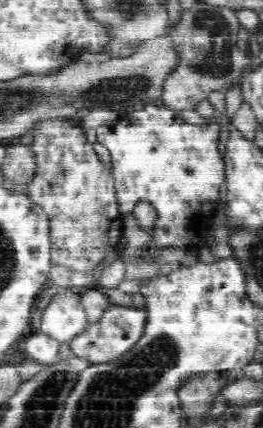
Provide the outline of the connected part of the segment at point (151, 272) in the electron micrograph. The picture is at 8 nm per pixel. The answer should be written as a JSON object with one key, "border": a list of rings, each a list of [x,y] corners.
{"border":[[[148,104],[141,110],[130,116],[121,116],[113,124],[104,124],[97,127],[97,142],[106,147],[111,154],[111,167],[115,183],[118,207],[122,214],[132,212],[138,201],[147,201],[158,212],[158,221],[154,229],[150,231],[152,241],[146,243],[141,249],[144,252],[142,261],[136,265],[127,261],[124,275],[126,278],[154,279],[159,274],[158,261],[151,261],[145,255],[150,252],[152,256],[159,249],[174,247],[189,249],[196,253],[196,249],[208,240],[208,229],[214,217],[216,203],[223,198],[225,185],[225,162],[223,154],[218,149],[218,136],[222,126],[214,117],[206,125],[194,125],[187,123],[180,110],[174,110],[166,106]]]}

